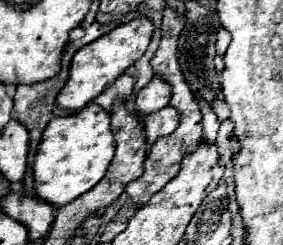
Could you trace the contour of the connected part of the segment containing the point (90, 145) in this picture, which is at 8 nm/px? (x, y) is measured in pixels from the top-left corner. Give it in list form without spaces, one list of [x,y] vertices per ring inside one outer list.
[[[91,103],[75,115],[53,117],[41,135],[33,159],[33,185],[37,197],[55,207],[75,201],[103,179],[113,155],[115,139],[109,127],[109,113],[103,107]]]

